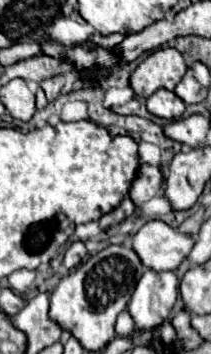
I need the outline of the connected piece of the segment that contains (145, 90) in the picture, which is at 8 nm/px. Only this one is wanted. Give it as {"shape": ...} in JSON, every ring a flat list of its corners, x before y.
{"shape":[[159,48,151,52,131,74,131,88,135,96,149,98,159,88,173,90,177,82,183,78,187,64,179,50,175,48]]}

